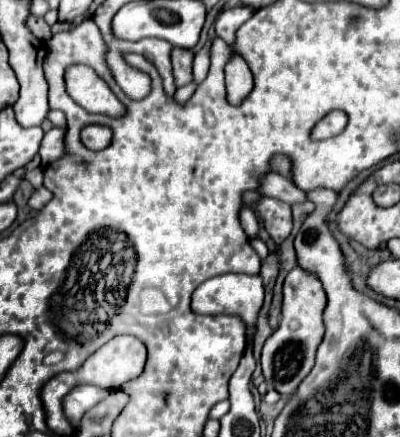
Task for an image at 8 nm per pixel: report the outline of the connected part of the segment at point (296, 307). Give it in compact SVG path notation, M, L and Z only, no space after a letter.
M295 267L289 271L283 283L283 317L279 327L267 337L263 351L261 351L261 365L265 381L271 389L279 391L283 397L291 397L299 383L309 375L315 361L315 351L323 339L325 325L323 325L323 309L327 305L327 295L315 279L315 275L305 273L303 269Z

